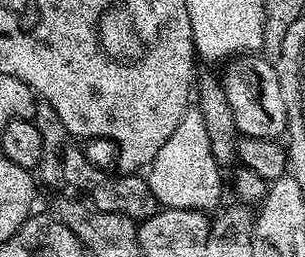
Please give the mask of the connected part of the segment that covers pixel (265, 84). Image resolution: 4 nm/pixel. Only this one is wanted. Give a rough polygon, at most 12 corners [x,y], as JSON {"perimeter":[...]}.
{"perimeter":[[263,55],[226,62],[221,84],[244,138],[287,128],[277,71]]}

